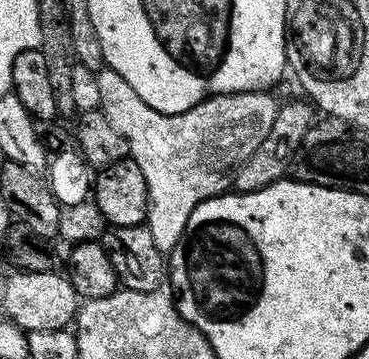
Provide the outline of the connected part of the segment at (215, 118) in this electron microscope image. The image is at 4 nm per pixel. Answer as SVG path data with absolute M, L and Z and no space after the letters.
M104 68L96 73L97 89L101 92L101 104L99 109L125 136L129 157L141 168L145 176L145 184L148 186L147 218L145 225L153 236L153 244L165 256L170 255L173 248L181 240L185 228L189 224L189 216L193 216L193 208L210 198L217 198L232 185L235 169L269 136L269 128L273 128L273 120L277 120L277 112L280 103L275 102L271 92L267 90L246 90L245 92L233 92L232 94L213 94L203 102L199 102L193 108L189 108L180 114L166 114L157 112L157 108L149 108L129 83L121 80L117 72Z

